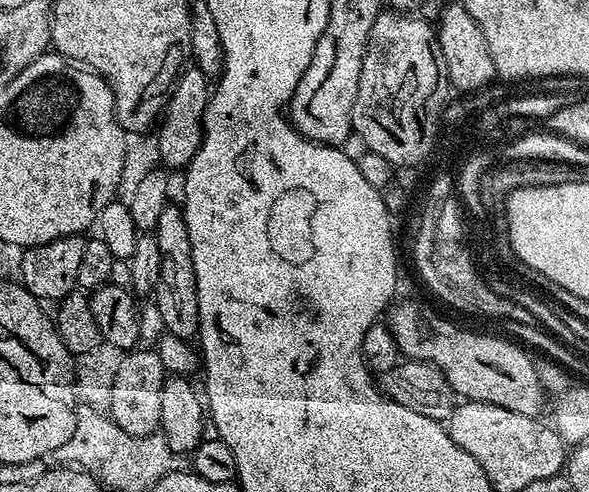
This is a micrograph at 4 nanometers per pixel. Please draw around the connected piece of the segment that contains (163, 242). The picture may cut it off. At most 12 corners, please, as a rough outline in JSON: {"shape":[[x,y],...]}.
{"shape":[[168,204],[154,230],[161,248],[155,310],[168,334],[199,332],[189,228]]}

